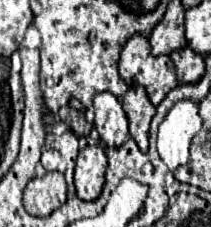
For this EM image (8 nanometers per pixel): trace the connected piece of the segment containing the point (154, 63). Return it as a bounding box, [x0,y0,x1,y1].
[118,34,178,106]

